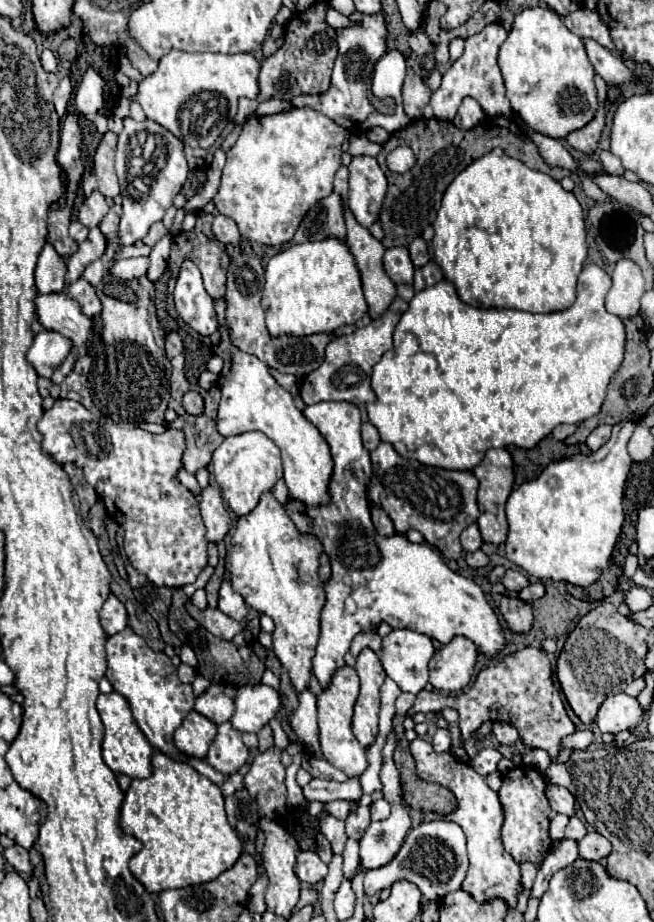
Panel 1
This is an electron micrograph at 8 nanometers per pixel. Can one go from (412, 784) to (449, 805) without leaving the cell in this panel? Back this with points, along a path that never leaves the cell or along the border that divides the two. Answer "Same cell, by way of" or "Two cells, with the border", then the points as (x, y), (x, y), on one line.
Same cell, by way of (430, 794)

